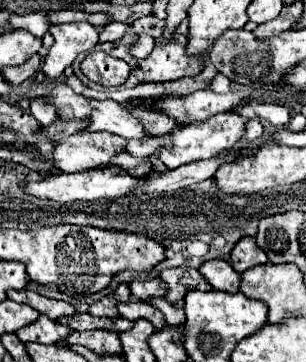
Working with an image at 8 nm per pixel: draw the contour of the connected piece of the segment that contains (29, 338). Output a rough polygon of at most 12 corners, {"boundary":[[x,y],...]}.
{"boundary":[[40,318],[16,332],[20,342],[56,344],[70,328]]}

